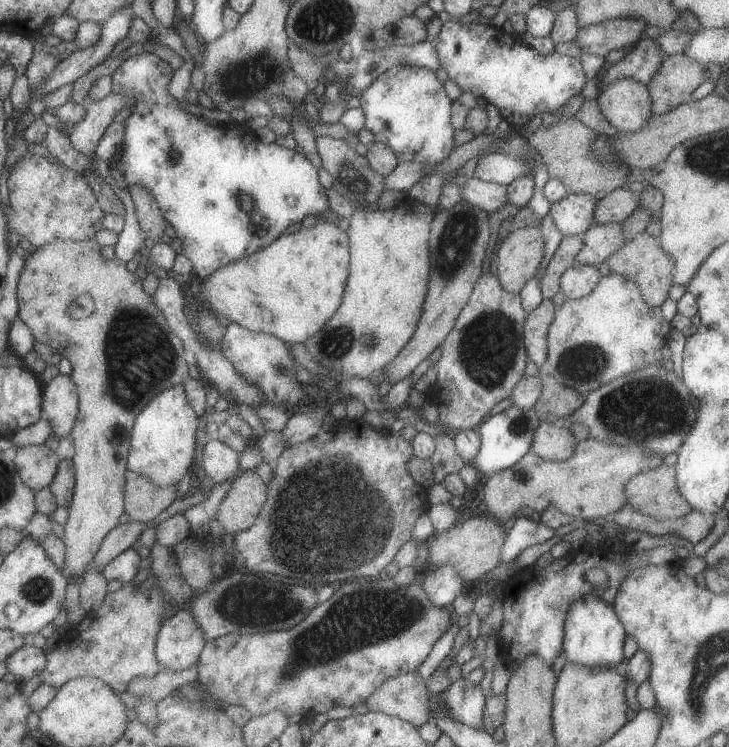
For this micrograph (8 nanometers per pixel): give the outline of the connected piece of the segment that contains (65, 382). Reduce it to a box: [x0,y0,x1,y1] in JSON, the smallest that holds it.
[46,374,81,440]

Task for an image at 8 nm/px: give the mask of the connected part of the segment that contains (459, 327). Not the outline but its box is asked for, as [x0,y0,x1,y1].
[427,274,527,433]

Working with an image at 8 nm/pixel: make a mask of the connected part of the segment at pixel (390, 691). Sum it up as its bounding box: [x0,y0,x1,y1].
[368,670,432,728]

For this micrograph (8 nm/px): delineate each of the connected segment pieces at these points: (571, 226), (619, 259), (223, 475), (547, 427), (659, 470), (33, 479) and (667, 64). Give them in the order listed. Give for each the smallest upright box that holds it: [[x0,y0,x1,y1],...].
[[548,194,598,237],[606,233,675,307],[202,436,242,484],[531,419,576,461],[624,464,692,520],[16,444,62,492],[647,53,705,115]]

